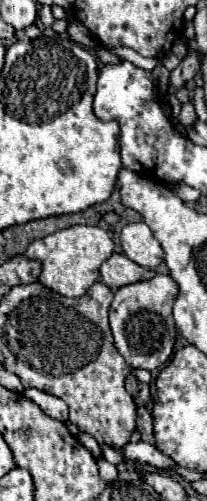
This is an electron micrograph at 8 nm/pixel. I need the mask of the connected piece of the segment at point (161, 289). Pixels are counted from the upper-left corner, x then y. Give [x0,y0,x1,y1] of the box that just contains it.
[110,274,178,372]

